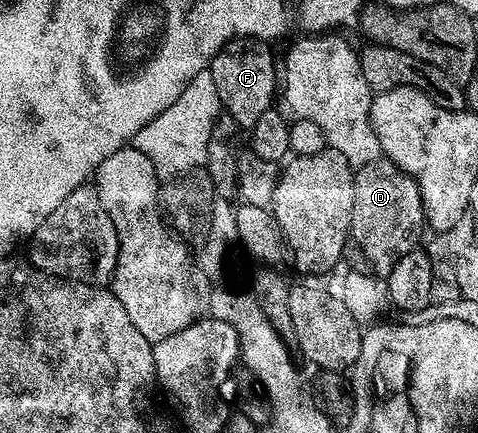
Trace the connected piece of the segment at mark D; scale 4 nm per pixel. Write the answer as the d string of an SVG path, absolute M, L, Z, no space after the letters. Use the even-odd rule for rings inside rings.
M379 156L373 163L365 163L354 170L355 182L353 183L353 215L355 218L355 233L349 237L355 245L347 245L345 253L355 253L359 261L363 261L361 275L386 279L393 271L397 259L409 251L420 248L425 230L423 216L423 200L419 185L408 173L399 169L390 159Z

